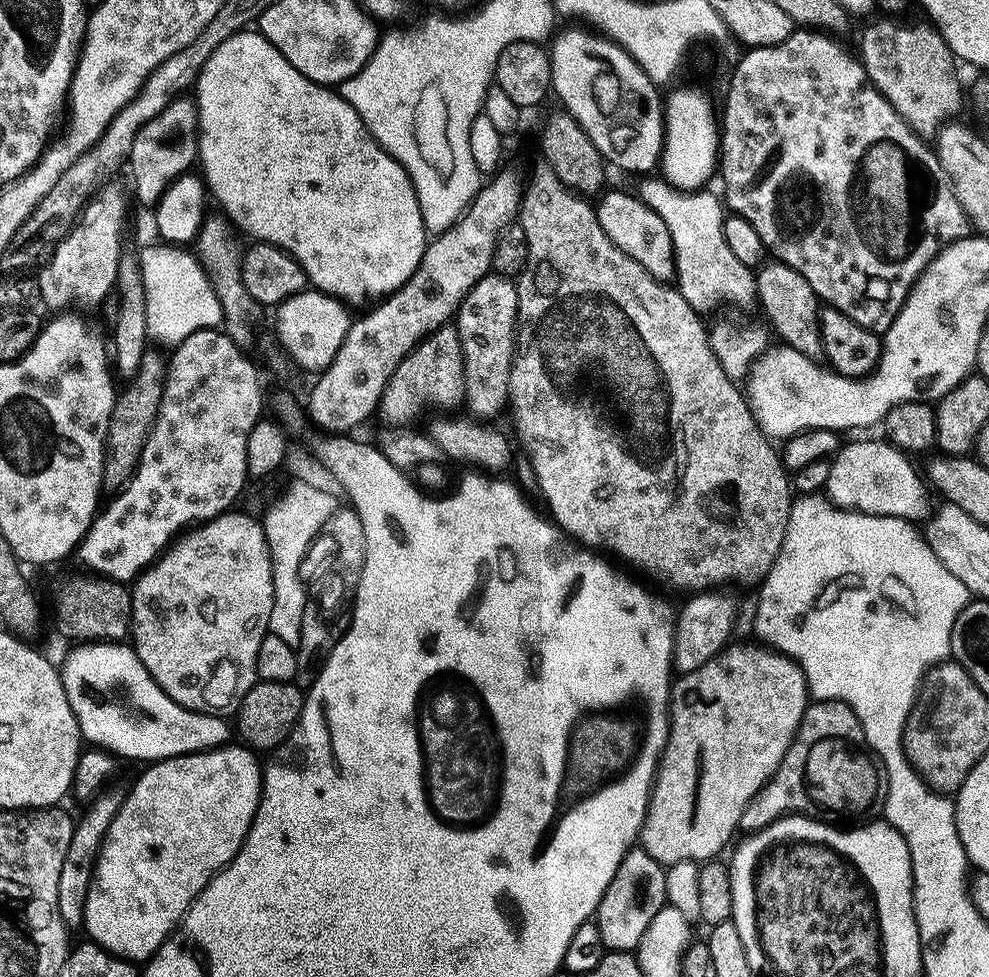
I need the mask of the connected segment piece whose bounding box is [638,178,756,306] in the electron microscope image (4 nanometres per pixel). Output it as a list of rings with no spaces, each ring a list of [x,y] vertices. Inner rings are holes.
[[[648,178],[644,185],[638,189],[640,199],[651,206],[656,213],[666,222],[670,228],[670,238],[674,244],[676,252],[676,280],[678,290],[686,298],[686,302],[692,305],[699,305],[699,300],[705,300],[712,304],[721,296],[724,300],[748,300],[756,296],[756,276],[753,269],[747,268],[738,258],[734,258],[734,250],[724,237],[724,222],[726,219],[726,208],[719,195],[711,196],[708,190],[698,192],[682,192],[678,188],[673,188],[667,180],[663,178]]]

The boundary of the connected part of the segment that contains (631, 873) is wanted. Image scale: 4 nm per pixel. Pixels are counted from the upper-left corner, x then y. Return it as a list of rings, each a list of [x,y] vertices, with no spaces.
[[[637,846],[626,854],[594,917],[594,923],[602,930],[602,942],[609,953],[632,954],[639,949],[642,938],[646,938],[646,930],[650,930],[650,922],[654,922],[654,918],[658,918],[660,911],[668,904],[667,877],[665,865],[650,858],[643,847]]]

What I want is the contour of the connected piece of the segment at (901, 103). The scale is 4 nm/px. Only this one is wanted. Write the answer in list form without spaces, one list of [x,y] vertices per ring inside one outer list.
[[[880,18],[877,24],[872,24],[864,32],[864,41],[860,48],[864,51],[862,63],[868,72],[870,83],[898,110],[898,114],[910,125],[917,134],[932,138],[939,133],[945,124],[955,121],[960,107],[966,100],[966,92],[960,89],[960,76],[956,73],[958,61],[948,49],[948,43],[942,34],[936,31],[931,23],[899,24],[896,18]]]

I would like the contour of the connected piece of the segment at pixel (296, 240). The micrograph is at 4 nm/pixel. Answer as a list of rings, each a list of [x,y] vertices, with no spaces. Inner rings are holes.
[[[245,30],[236,33],[225,44],[218,46],[218,50],[206,62],[204,71],[200,73],[199,80],[195,83],[194,99],[196,109],[200,111],[198,164],[201,169],[204,167],[202,179],[207,185],[211,199],[213,201],[216,199],[220,203],[219,211],[231,220],[245,237],[253,236],[251,238],[253,241],[272,244],[283,252],[289,252],[300,263],[302,270],[308,276],[309,285],[315,291],[324,292],[333,300],[348,306],[364,304],[367,300],[380,302],[410,282],[430,243],[430,233],[424,226],[418,194],[404,167],[394,158],[390,158],[386,150],[382,150],[382,146],[370,134],[370,130],[364,125],[354,106],[344,101],[343,95],[336,93],[335,96],[332,92],[335,91],[331,87],[315,84],[313,80],[306,79],[301,72],[294,70],[294,66],[290,66],[290,62],[286,62],[286,58],[282,58],[278,49],[265,36],[260,35],[259,31]]]

